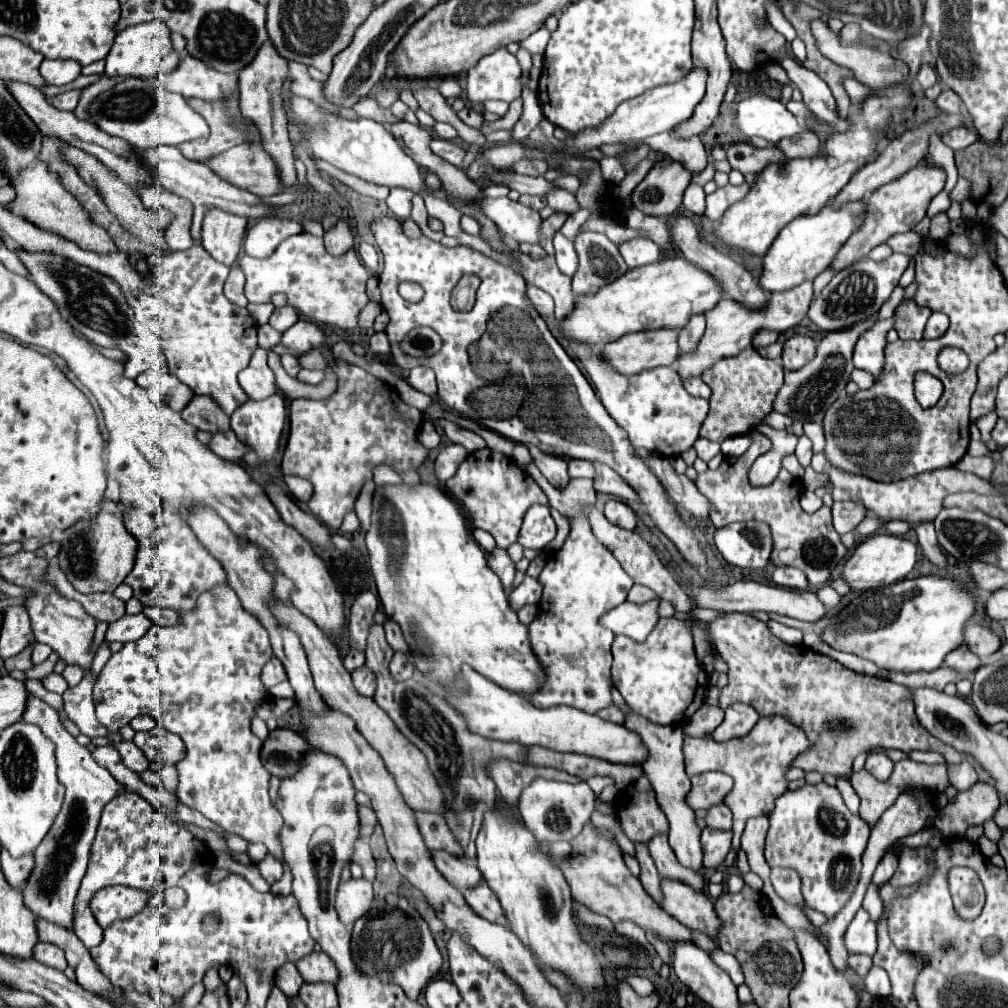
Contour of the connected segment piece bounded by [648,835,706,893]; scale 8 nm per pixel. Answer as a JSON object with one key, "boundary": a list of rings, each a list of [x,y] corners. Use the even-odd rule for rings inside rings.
{"boundary":[[[656,835],[648,843],[648,849],[650,849],[650,855],[652,855],[652,859],[656,863],[656,869],[658,869],[662,879],[674,879],[674,881],[686,883],[686,885],[690,885],[698,893],[704,891],[704,885],[706,885],[704,877],[698,871],[682,867],[678,863],[672,847],[668,845],[668,837],[666,835]]]}

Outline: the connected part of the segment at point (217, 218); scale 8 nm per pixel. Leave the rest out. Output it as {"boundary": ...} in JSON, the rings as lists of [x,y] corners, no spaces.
{"boundary":[[[208,207],[202,221],[202,245],[220,263],[232,267],[242,251],[248,219]]]}

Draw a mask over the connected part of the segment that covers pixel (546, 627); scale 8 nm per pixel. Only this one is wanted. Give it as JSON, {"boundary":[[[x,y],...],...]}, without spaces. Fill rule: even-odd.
{"boundary":[[[528,463],[526,471],[548,495],[550,507],[556,507],[570,519],[570,533],[562,549],[548,557],[546,567],[538,577],[544,583],[544,593],[540,599],[540,613],[528,627],[532,649],[544,665],[548,679],[542,689],[530,697],[530,703],[540,709],[568,705],[586,713],[598,713],[612,705],[610,645],[614,641],[614,633],[600,627],[600,617],[624,603],[634,583],[592,531],[586,515],[588,509],[596,507],[592,479],[570,479],[566,487],[554,487],[534,463]]]}

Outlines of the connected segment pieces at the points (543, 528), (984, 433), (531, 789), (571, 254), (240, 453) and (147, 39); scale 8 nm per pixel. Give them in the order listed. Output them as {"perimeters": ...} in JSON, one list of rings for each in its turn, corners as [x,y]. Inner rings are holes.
{"perimeters":[[[[534,505],[524,515],[522,529],[518,533],[518,543],[522,547],[542,551],[556,535],[556,523],[550,515],[550,509],[544,505]]],[[[992,411],[992,413],[988,413],[988,415],[984,415],[984,417],[980,417],[980,419],[976,421],[976,425],[978,425],[978,429],[980,429],[982,443],[988,443],[988,441],[990,441],[990,431],[994,429],[996,419],[998,419],[998,415]]],[[[536,779],[522,791],[518,811],[524,819],[524,825],[534,833],[538,841],[572,841],[584,829],[584,825],[590,823],[590,815],[596,809],[596,803],[596,793],[584,781],[572,785]]],[[[560,231],[554,233],[552,243],[554,243],[554,249],[556,249],[556,263],[558,263],[560,271],[564,275],[572,277],[576,267],[578,267],[578,255],[574,251],[574,243],[568,237],[564,237]]],[[[226,431],[226,433],[216,433],[216,435],[212,435],[212,441],[208,443],[208,447],[210,447],[216,455],[220,455],[220,457],[224,457],[224,459],[228,459],[228,461],[242,461],[242,457],[244,457],[248,451],[252,451],[252,447],[248,447],[246,443],[242,443],[242,441],[236,437],[234,431]]],[[[152,19],[146,23],[138,23],[134,27],[126,27],[116,33],[114,45],[106,57],[106,75],[120,75],[120,77],[156,77],[158,73],[170,73],[180,63],[180,55],[172,47],[170,29],[164,21]]]]}

